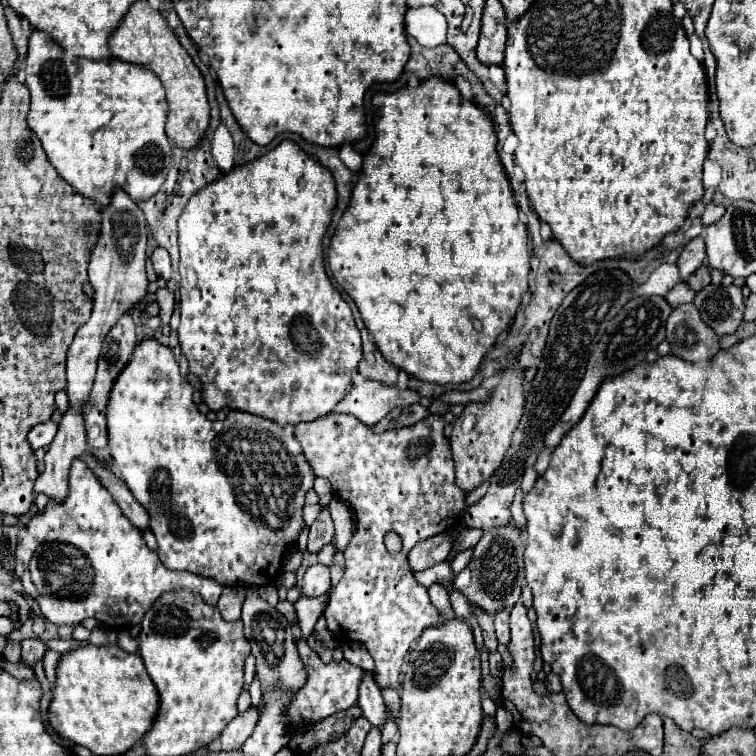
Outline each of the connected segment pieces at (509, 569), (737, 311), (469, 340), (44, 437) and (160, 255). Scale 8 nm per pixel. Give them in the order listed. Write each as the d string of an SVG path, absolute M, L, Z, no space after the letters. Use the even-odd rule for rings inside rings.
M503 526L493 528L491 532L483 534L479 544L473 548L473 562L461 570L455 578L455 588L467 596L469 602L477 604L485 612L493 614L501 608L511 608L521 598L521 588L525 586L525 568L523 568L523 550L525 544L521 540L521 534ZM493 550L493 560L489 560L489 566L493 568L475 568L479 560Z
M709 284L697 292L693 304L699 308L703 320L717 332L717 336L733 334L743 322L745 298L735 284Z
M431 76L429 80L421 82L417 88L405 86L397 92L377 92L371 104L375 112L375 142L363 158L363 166L357 172L357 182L353 184L351 190L349 206L343 212L343 218L329 242L329 270L333 272L337 284L353 298L367 330L375 338L379 352L393 366L425 382L435 382L435 384L467 382L475 376L485 352L495 344L501 330L505 330L509 322L515 318L521 296L529 288L527 226L519 220L519 208L513 198L513 190L497 154L497 132L493 118L483 106L465 100L453 82L443 80L439 76Z
M53 422L35 424L35 426L29 430L29 434L27 434L27 442L31 444L33 450L37 450L37 448L47 448L47 446L51 444L55 432L57 432L57 424L53 424Z
M155 248L151 254L155 272L159 278L163 280L171 280L171 260L169 260L169 252L165 248Z

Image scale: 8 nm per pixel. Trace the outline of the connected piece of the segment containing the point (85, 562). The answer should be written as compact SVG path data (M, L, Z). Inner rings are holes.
M75 458L71 464L67 498L63 502L49 498L47 508L37 512L29 524L19 530L15 548L15 576L21 580L23 590L37 600L43 618L55 626L75 626L77 622L93 616L107 628L135 626L163 592L191 590L201 594L209 606L215 606L223 592L223 586L213 578L165 568L159 556L147 548L143 532L129 522L109 490L103 488L101 480L81 458Z

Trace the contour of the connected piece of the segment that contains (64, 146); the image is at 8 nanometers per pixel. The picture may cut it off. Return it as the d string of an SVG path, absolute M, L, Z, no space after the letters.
M33 30L31 38L29 38L29 50L27 50L27 58L25 58L25 72L27 72L27 78L25 78L25 84L31 92L31 108L29 108L29 114L27 114L27 124L29 128L39 136L41 144L43 144L43 150L47 152L47 158L51 160L51 164L55 166L55 170L73 186L77 188L77 192L81 192L83 196L89 196L91 200L95 200L99 206L107 206L109 202L103 202L109 198L111 190L115 186L121 186L135 202L143 200L143 198L149 198L153 194L159 192L161 184L165 182L167 178L167 172L169 172L169 164L171 164L171 144L169 144L169 138L165 134L165 90L161 88L161 80L157 80L157 76L153 72L149 72L149 68L141 68L137 64L129 64L129 62L123 62L123 60L117 60L117 58L107 58L107 60L89 60L89 58L77 58L77 60L65 60L65 54L61 50L61 46L51 40L51 36L47 36L45 32L41 30Z

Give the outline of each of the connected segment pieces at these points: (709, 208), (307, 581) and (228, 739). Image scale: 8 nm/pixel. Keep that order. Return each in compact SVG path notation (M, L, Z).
M711 202L711 204L707 204L707 206L705 206L705 210L703 210L703 214L701 214L703 228L707 228L708 226L711 226L711 224L715 224L715 222L723 216L723 212L725 212L725 206L715 206L713 202Z
M313 564L307 568L305 576L303 576L303 586L301 586L301 594L307 598L317 598L327 594L331 588L331 576L329 576L329 566L325 564Z
M249 706L245 712L239 712L239 716L233 718L219 736L221 748L225 752L239 750L243 746L243 742L247 740L247 736L251 736L251 730L255 728L257 720L259 720L259 712L253 706Z

